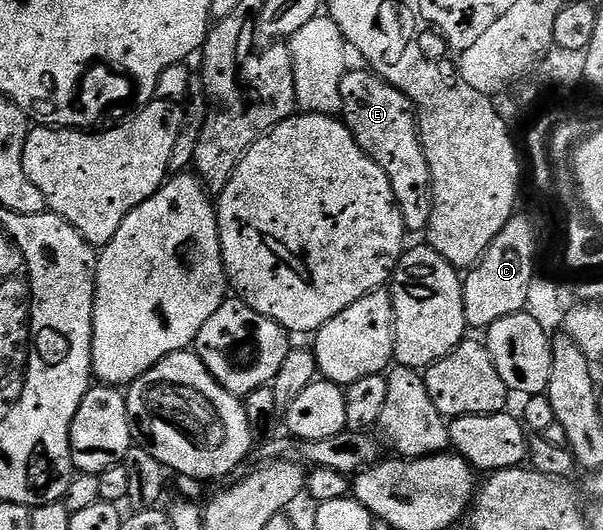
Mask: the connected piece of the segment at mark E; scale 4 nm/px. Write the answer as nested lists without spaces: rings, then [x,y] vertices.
[[[349,69],[339,85],[340,118],[348,127],[362,149],[387,173],[391,181],[391,193],[399,205],[406,232],[424,232],[429,225],[433,207],[433,182],[427,165],[421,137],[417,134],[415,108],[409,99],[391,84],[385,83],[369,69]]]

